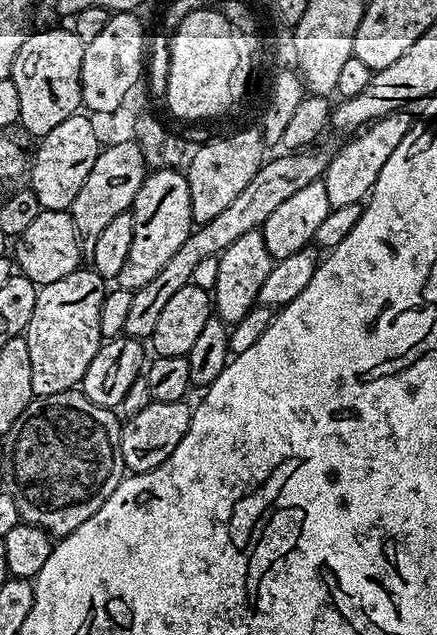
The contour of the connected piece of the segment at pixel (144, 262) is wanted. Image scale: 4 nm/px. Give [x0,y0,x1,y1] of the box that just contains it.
[117,168,193,290]

